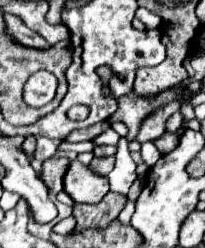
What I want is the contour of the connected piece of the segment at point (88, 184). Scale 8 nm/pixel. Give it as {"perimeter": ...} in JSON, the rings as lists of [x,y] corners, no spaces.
{"perimeter":[[[70,161],[64,175],[64,191],[76,203],[98,203],[108,193],[108,179],[92,173],[80,161]]]}

